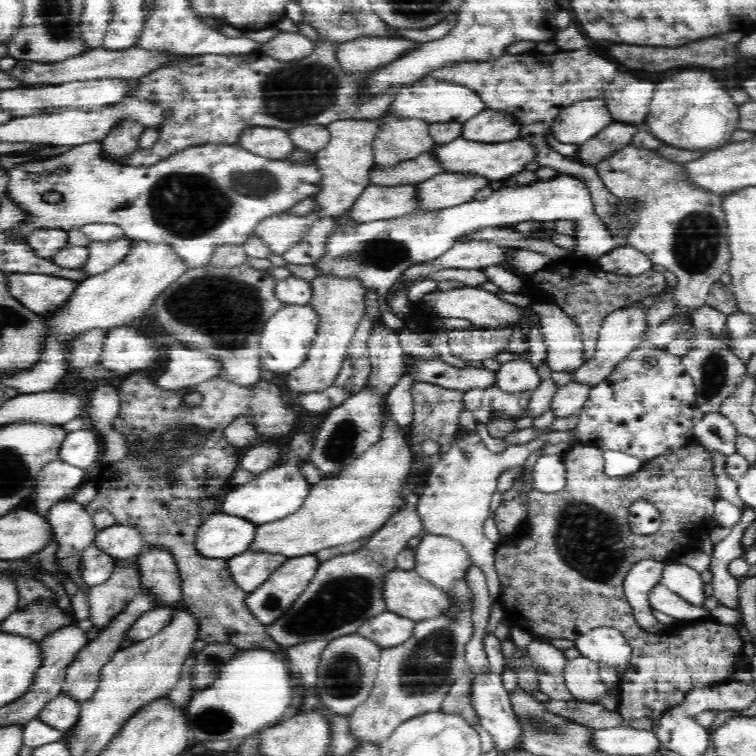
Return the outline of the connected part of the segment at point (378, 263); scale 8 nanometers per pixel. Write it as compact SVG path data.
M561 174L552 178L552 180L534 182L526 186L502 187L493 192L493 194L485 200L479 197L471 202L462 203L458 206L436 208L435 210L416 211L405 214L401 217L386 218L374 222L356 226L356 228L348 228L341 230L338 224L333 228L332 237L328 240L329 248L326 256L321 261L316 262L312 266L316 267L317 274L334 274L334 275L354 275L360 278L362 285L366 290L375 290L378 295L378 305L380 309L380 319L390 329L397 331L398 326L402 326L402 319L398 318L392 312L392 308L386 305L386 294L388 288L394 286L398 282L398 278L403 275L410 266L414 266L419 262L424 263L442 256L450 251L460 237L470 236L472 233L478 232L480 229L500 226L512 226L518 222L525 220L536 221L554 221L554 220L571 220L576 221L576 242L574 253L575 257L585 264L594 264L600 256L604 256L606 252L620 248L620 244L616 244L611 237L610 232L606 228L606 224L598 218L594 210L594 203L591 199L591 193L588 186L578 178L570 174Z

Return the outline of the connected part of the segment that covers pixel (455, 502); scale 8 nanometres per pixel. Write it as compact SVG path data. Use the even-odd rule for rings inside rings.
M462 428L454 434L450 450L444 455L438 455L438 462L432 466L428 478L425 478L424 490L417 504L418 515L424 525L423 531L446 535L460 542L468 551L472 564L484 571L488 591L494 601L498 601L501 590L495 569L495 556L499 544L490 541L484 535L483 526L490 518L490 502L496 490L496 480L508 468L524 465L528 456L532 456L536 450L542 450L548 444L558 442L577 442L577 438L571 430L548 431L526 444L508 445L503 453L494 454L486 449L477 433L467 433Z

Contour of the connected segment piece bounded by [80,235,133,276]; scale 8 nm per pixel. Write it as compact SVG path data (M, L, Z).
M122 235L110 242L91 242L89 245L89 261L80 268L88 271L88 276L102 274L128 256L133 240Z

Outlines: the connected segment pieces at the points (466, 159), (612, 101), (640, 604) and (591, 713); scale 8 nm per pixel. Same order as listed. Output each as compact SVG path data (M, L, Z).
M460 137L448 144L442 144L441 146L436 144L434 150L441 158L444 168L441 170L442 173L470 171L472 174L487 176L490 182L502 181L504 178L513 177L514 174L525 172L526 166L536 161L539 156L535 144L521 138L509 142L482 143Z
M615 74L602 98L613 121L644 125L656 82L634 78L630 74Z
M654 558L640 560L632 566L624 580L626 600L629 600L636 623L647 633L657 635L666 634L674 628L658 622L648 601L648 594L660 583L665 566L666 562Z
M545 699L546 710L550 714L562 716L592 730L608 730L623 726L623 718L617 711L612 712L602 704L590 704L586 701Z

